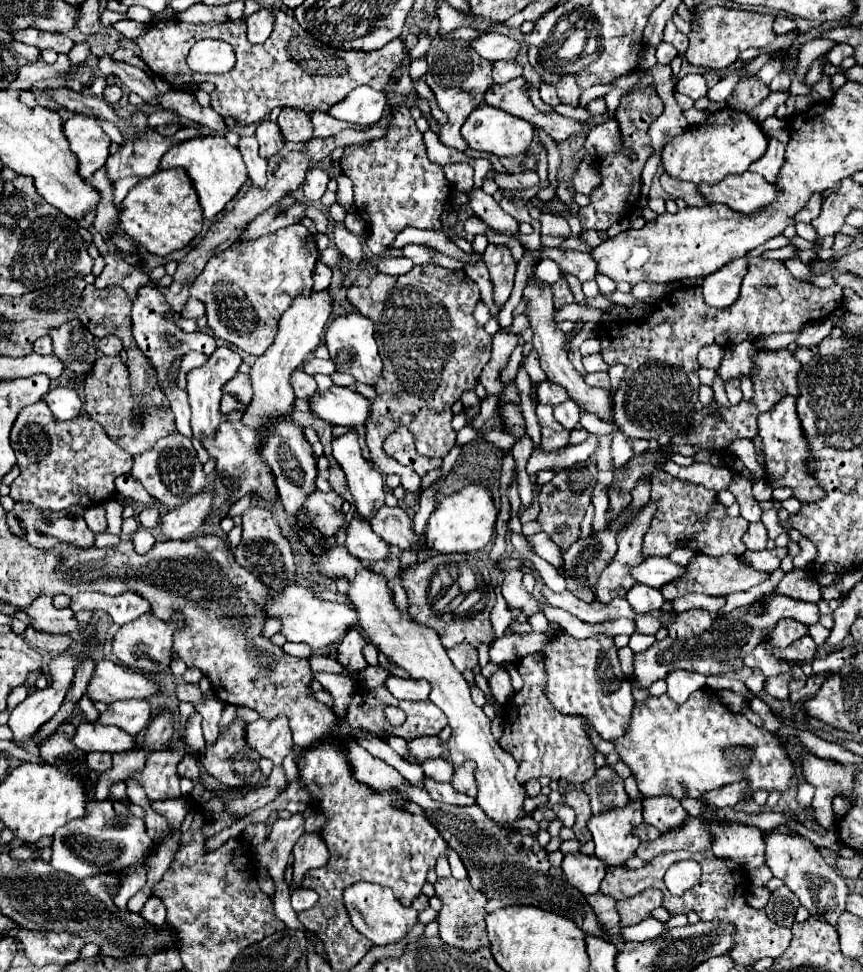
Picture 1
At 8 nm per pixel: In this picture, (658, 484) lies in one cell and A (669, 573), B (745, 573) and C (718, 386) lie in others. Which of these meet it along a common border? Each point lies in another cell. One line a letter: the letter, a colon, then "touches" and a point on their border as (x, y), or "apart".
A: touches (656, 555)
B: touches (720, 555)
C: apart

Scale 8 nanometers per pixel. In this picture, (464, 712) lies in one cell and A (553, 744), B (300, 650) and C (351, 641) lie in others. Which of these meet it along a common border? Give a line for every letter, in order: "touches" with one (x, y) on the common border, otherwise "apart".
A: touches (513, 759)
B: apart
C: touches (362, 633)

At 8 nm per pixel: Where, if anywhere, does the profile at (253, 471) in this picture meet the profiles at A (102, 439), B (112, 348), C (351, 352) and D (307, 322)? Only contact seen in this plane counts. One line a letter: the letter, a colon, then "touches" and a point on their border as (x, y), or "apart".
A: apart
B: apart
C: apart
D: touches (251, 429)

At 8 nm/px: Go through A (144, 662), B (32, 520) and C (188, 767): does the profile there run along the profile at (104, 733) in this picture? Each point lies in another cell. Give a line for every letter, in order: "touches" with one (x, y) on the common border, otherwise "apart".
A: apart
B: apart
C: apart

